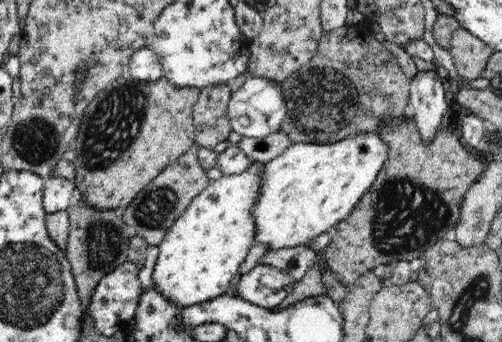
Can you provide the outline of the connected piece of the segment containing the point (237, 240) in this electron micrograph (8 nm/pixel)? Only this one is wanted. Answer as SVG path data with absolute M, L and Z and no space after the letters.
M251 160L243 172L231 176L223 175L219 180L211 181L203 192L192 198L190 205L172 224L161 244L158 244L159 254L153 270L153 284L179 307L204 303L230 292L233 275L239 273L239 266L255 243L257 227L251 210L255 208L262 190L261 168L263 163Z

